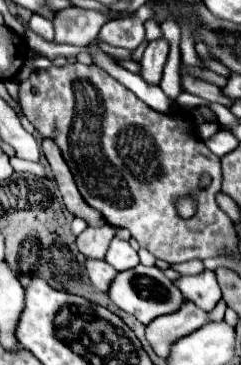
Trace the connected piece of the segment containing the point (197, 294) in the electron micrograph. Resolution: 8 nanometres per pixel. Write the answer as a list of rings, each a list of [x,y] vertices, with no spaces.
[[[203,271],[195,277],[181,277],[179,281],[175,281],[175,285],[203,311],[213,311],[223,297],[213,271]]]

